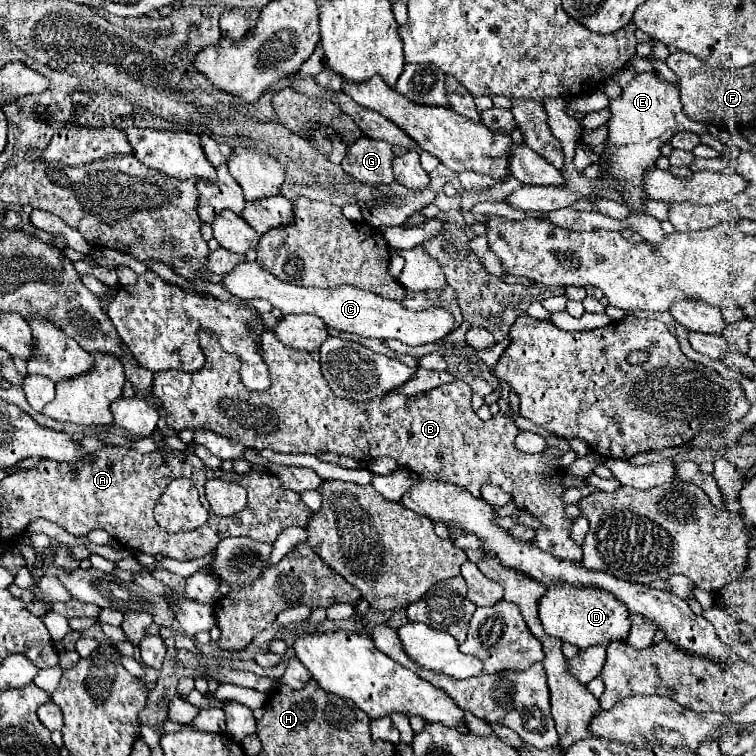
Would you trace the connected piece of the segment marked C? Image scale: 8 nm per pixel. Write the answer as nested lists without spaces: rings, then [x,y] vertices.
[[[242,261],[234,265],[232,271],[222,275],[222,287],[238,297],[238,299],[266,299],[272,303],[272,307],[280,309],[284,315],[316,315],[324,319],[328,327],[334,327],[338,331],[346,333],[356,333],[362,337],[376,337],[376,339],[398,339],[406,345],[426,345],[444,339],[452,325],[454,319],[448,311],[444,309],[430,309],[430,311],[410,311],[402,307],[396,301],[388,301],[382,295],[374,295],[370,291],[352,287],[352,285],[342,285],[336,289],[320,289],[320,287],[300,287],[292,283],[284,283],[272,273],[268,273],[260,263],[252,261]]]

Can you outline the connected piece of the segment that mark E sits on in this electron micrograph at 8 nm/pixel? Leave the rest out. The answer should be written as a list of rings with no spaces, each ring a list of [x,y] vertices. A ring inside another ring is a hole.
[[[654,71],[636,73],[632,83],[622,89],[622,95],[618,99],[610,99],[610,111],[610,135],[604,151],[608,165],[606,171],[608,175],[624,181],[624,201],[632,209],[632,213],[640,213],[640,207],[646,201],[642,195],[642,173],[654,167],[654,161],[660,157],[660,145],[680,131],[708,133],[708,129],[686,119],[686,115],[682,113],[678,85],[662,79]]]

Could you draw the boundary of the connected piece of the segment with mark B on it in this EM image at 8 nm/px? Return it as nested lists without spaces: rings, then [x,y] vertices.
[[[204,329],[198,331],[198,337],[200,347],[206,355],[206,365],[202,371],[154,373],[154,395],[162,401],[162,409],[166,411],[166,425],[172,431],[210,429],[224,437],[236,439],[244,447],[252,447],[258,451],[270,449],[276,453],[338,453],[364,461],[392,457],[402,467],[408,467],[416,473],[426,473],[428,477],[456,483],[464,487],[472,497],[480,497],[484,485],[494,485],[506,491],[518,509],[528,511],[542,523],[544,529],[536,529],[534,541],[542,551],[562,561],[582,561],[582,547],[570,537],[570,527],[574,519],[568,519],[564,511],[564,491],[568,491],[568,487],[562,485],[562,477],[566,473],[562,471],[560,457],[564,453],[558,447],[546,447],[538,455],[518,451],[514,441],[520,429],[502,411],[496,413],[490,421],[480,421],[470,407],[472,389],[468,387],[468,383],[456,381],[414,397],[392,391],[392,395],[384,395],[384,399],[372,399],[372,403],[352,403],[350,399],[340,399],[332,395],[326,379],[320,373],[320,363],[314,361],[308,351],[292,349],[280,343],[278,337],[268,329],[262,333],[262,359],[268,365],[272,385],[266,391],[248,391],[240,379],[240,359],[220,347],[218,335]]]

